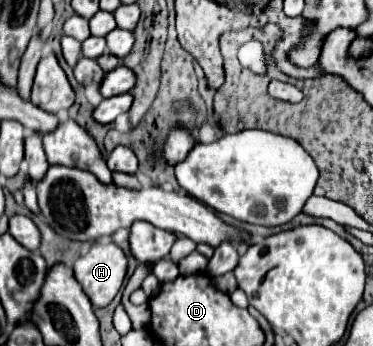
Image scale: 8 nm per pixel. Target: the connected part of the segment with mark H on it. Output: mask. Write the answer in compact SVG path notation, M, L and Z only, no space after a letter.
M94 243L90 251L84 257L76 259L74 263L74 277L82 285L84 293L88 295L94 307L106 307L116 297L116 293L122 287L124 275L126 275L126 255L116 243Z

